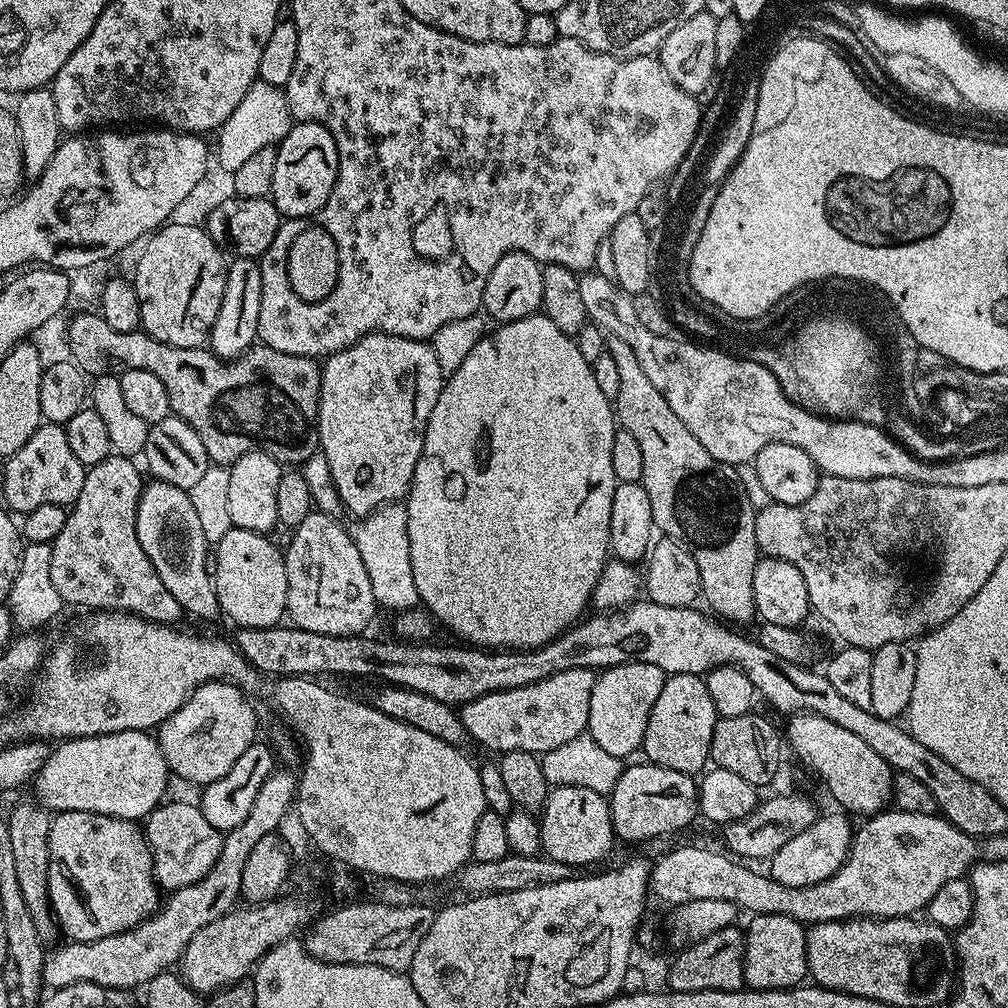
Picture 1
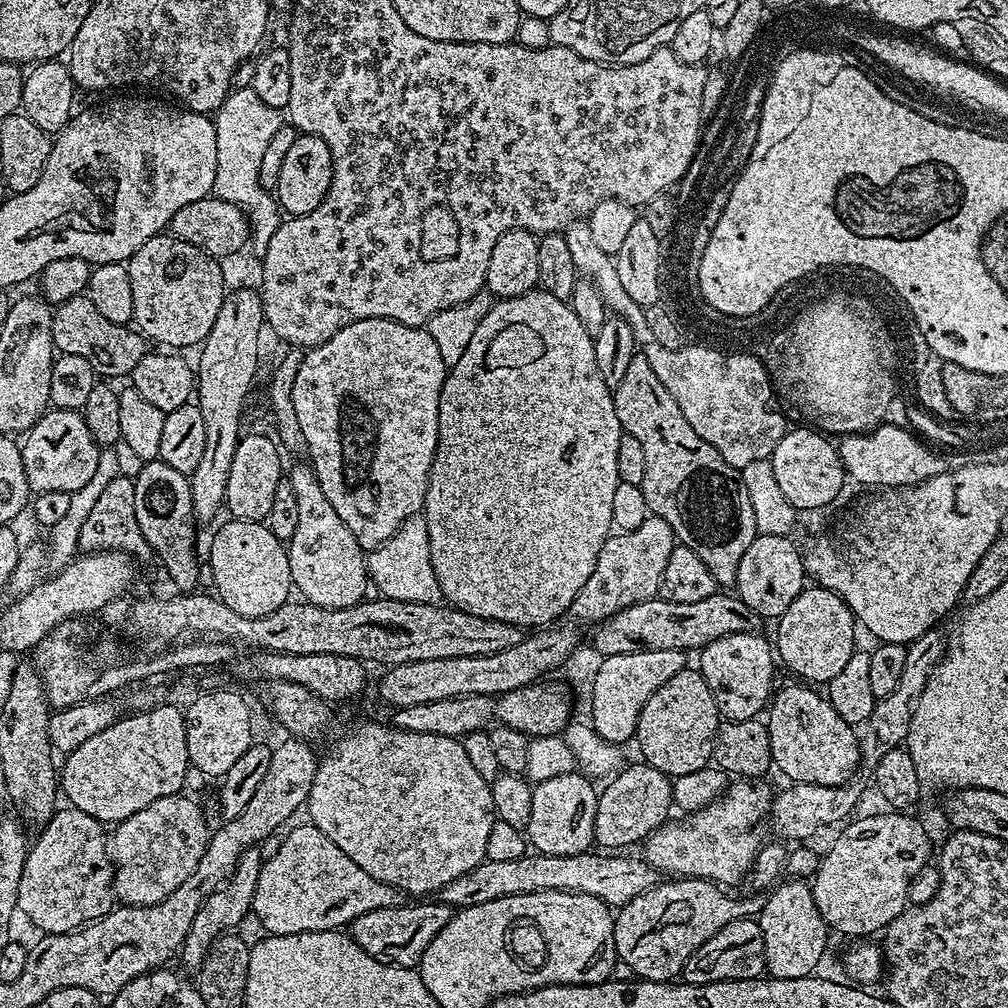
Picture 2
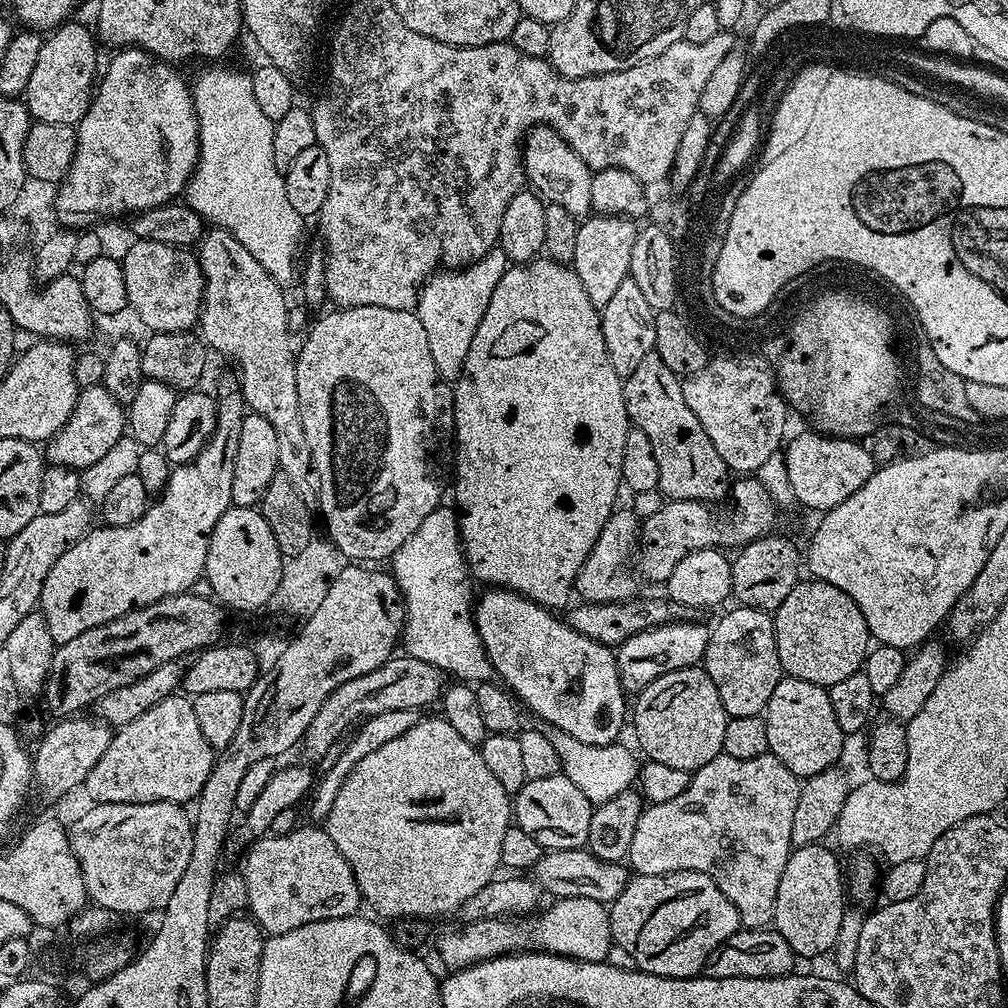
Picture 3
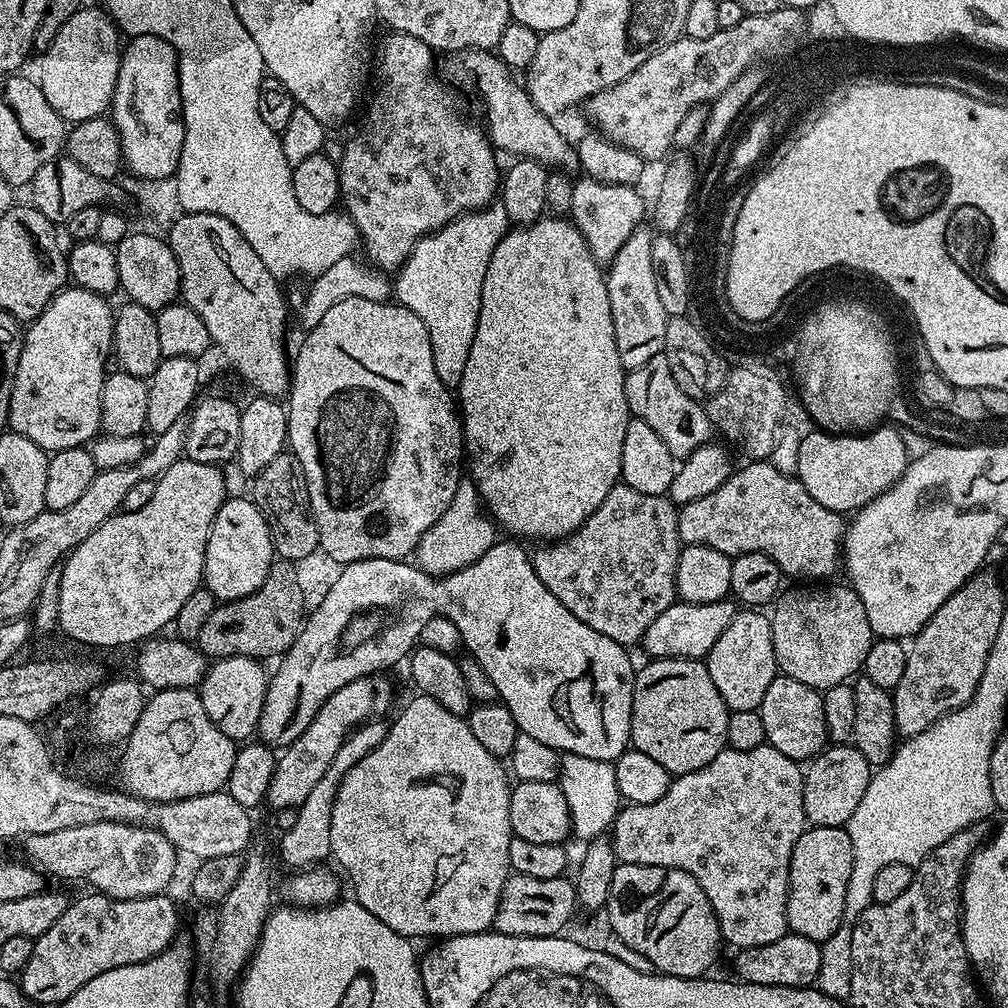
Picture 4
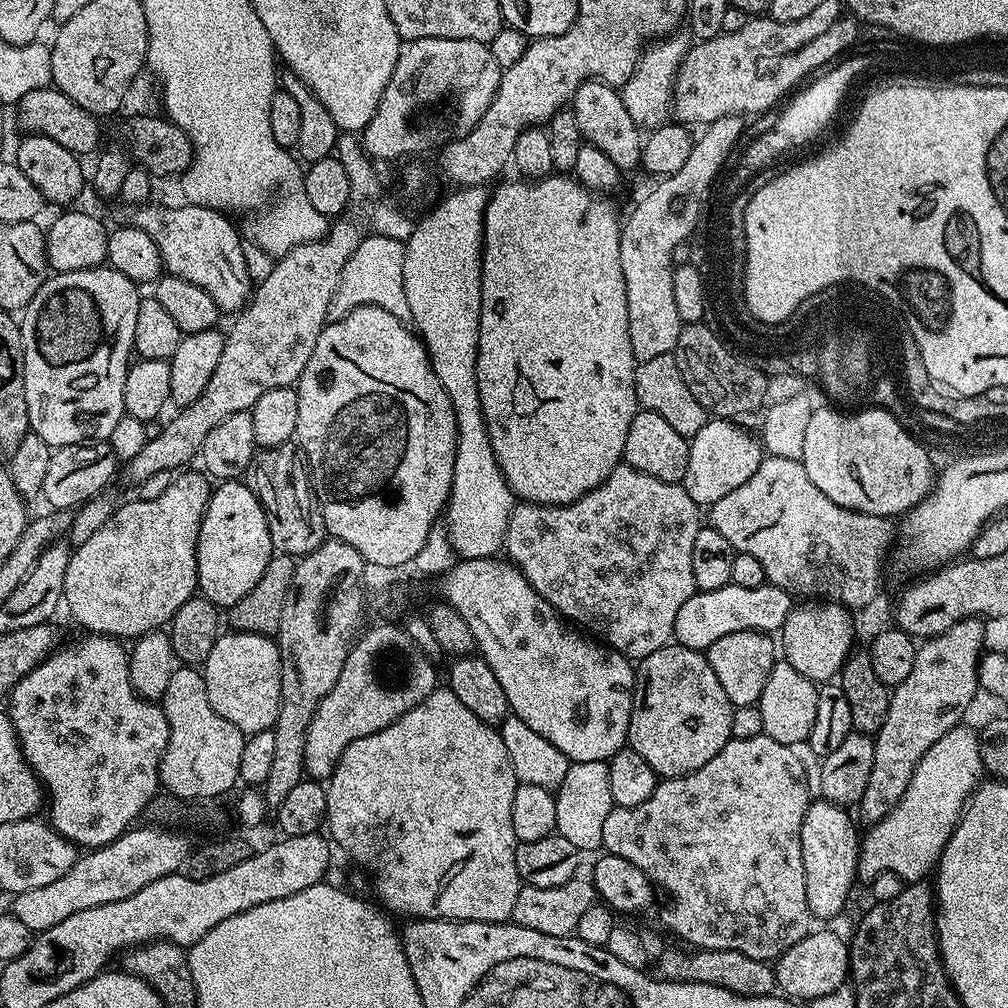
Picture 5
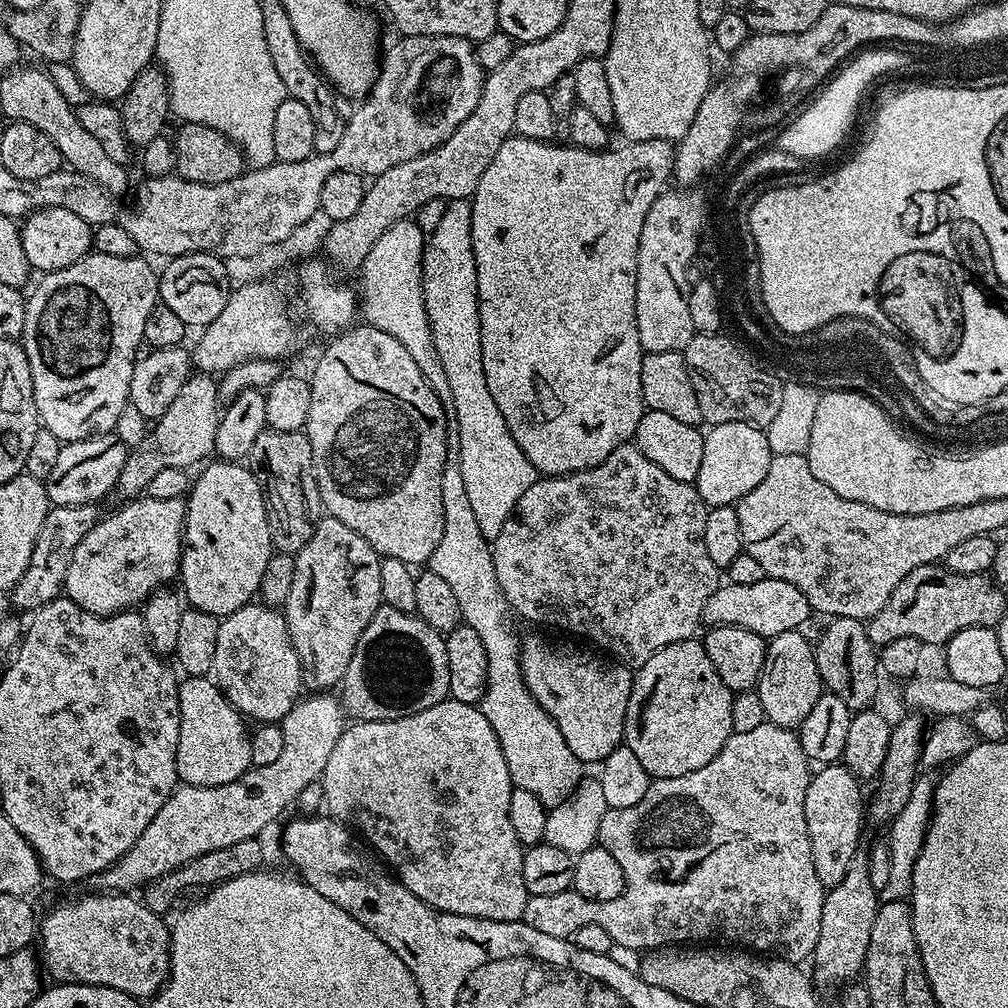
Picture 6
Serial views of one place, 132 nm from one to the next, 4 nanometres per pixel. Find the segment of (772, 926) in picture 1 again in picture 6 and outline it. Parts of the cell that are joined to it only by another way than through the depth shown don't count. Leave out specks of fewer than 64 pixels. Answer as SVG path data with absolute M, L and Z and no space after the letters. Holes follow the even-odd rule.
M840 762L817 767L811 773L806 786L804 813L806 830L810 834L810 854L814 862L814 871L818 873L818 882L822 882L825 889L838 886L838 882L842 882L846 869L850 867L850 858L854 858L856 851L862 847L860 827L866 824L866 800L865 797L860 797L860 788L862 788L861 781L857 780L854 773Z

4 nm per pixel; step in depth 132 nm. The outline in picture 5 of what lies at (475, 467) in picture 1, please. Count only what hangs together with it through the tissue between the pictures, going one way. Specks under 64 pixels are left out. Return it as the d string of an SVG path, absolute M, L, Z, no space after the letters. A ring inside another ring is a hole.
M549 174L539 178L515 178L508 180L505 184L497 183L491 189L488 205L484 211L484 257L482 258L482 314L480 315L480 333L478 334L478 362L476 363L476 377L478 378L478 398L480 409L486 422L486 430L490 438L490 446L494 450L494 458L506 478L509 488L512 489L513 497L519 498L526 504L569 504L578 498L582 498L590 490L594 490L608 475L616 469L617 464L624 458L624 447L626 446L626 433L630 430L630 422L635 418L638 411L636 402L636 391L634 390L634 374L638 363L634 350L630 350L630 330L626 318L626 284L622 278L622 260L618 258L620 249L620 229L622 227L621 217L616 217L616 208L608 201L587 190L579 180L568 174Z

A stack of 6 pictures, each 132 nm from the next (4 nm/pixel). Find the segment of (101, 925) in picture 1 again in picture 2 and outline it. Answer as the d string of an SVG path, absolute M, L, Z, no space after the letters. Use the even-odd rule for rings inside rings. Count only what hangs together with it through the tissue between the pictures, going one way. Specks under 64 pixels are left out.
M71 806L61 807L48 824L39 829L40 837L28 849L28 857L22 866L22 878L18 882L16 907L19 915L25 916L30 923L44 934L62 934L82 928L85 924L102 918L114 907L112 882L114 865L110 855L110 840L105 825L90 818L82 810Z

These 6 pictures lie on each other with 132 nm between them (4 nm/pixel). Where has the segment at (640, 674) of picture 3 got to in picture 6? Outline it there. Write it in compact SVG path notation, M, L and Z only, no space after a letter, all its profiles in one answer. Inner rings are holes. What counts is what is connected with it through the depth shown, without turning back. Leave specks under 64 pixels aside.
M765 578L762 582L754 582L754 586L721 583L716 592L710 594L710 602L706 602L703 623L708 626L742 626L746 630L754 630L754 634L771 638L783 632L803 629L808 616L812 615L810 602L806 602L806 594L802 594L798 586L790 586L790 582L785 580Z

